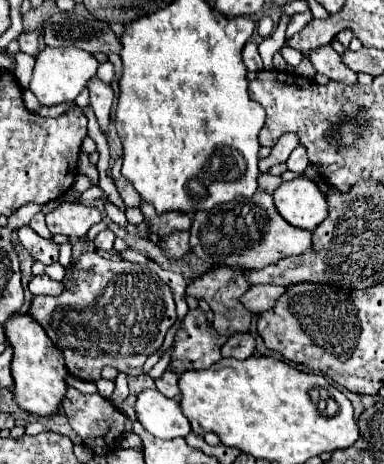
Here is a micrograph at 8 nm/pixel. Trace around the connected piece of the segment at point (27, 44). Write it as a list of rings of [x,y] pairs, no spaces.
[[[41,29],[37,31],[31,31],[31,33],[21,33],[17,37],[17,43],[19,43],[19,49],[27,55],[37,55],[37,37],[41,35]]]

